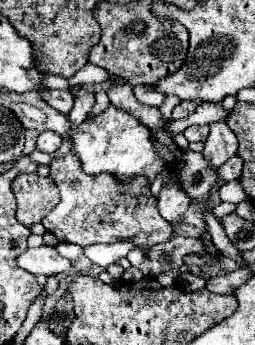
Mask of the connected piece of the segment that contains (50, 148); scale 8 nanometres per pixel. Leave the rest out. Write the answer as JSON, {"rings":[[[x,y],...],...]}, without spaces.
{"rings":[[[46,130],[38,136],[38,150],[42,152],[56,152],[62,144],[62,136],[58,132],[52,132],[52,130]]]}

